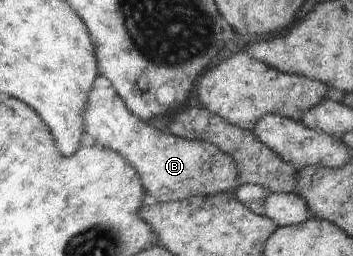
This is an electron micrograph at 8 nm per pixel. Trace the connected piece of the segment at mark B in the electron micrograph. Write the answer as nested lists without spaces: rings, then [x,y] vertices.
[[[110,81],[104,87],[94,87],[88,93],[88,105],[84,113],[86,133],[96,139],[97,145],[122,153],[134,169],[138,169],[140,181],[154,202],[184,201],[189,197],[214,197],[220,193],[235,195],[241,186],[238,165],[215,145],[202,140],[189,140],[161,131],[130,113],[122,97],[114,91]]]

